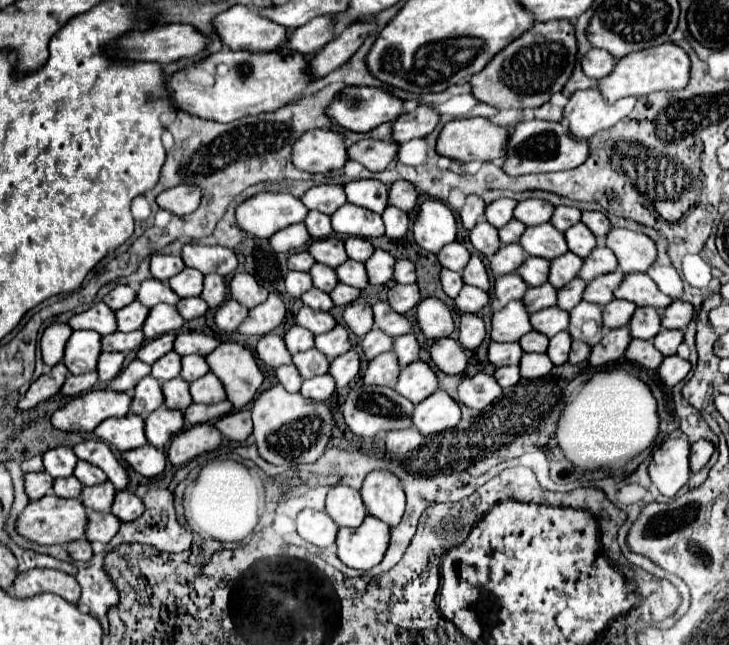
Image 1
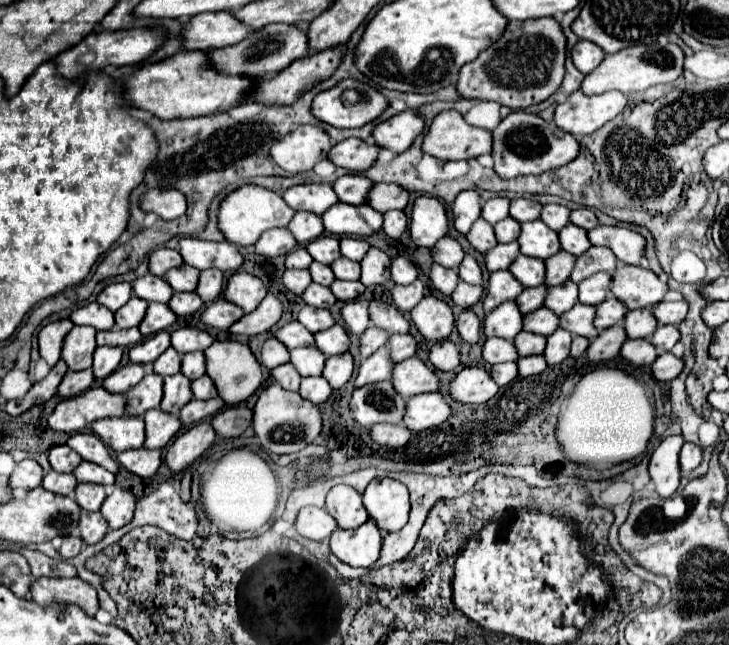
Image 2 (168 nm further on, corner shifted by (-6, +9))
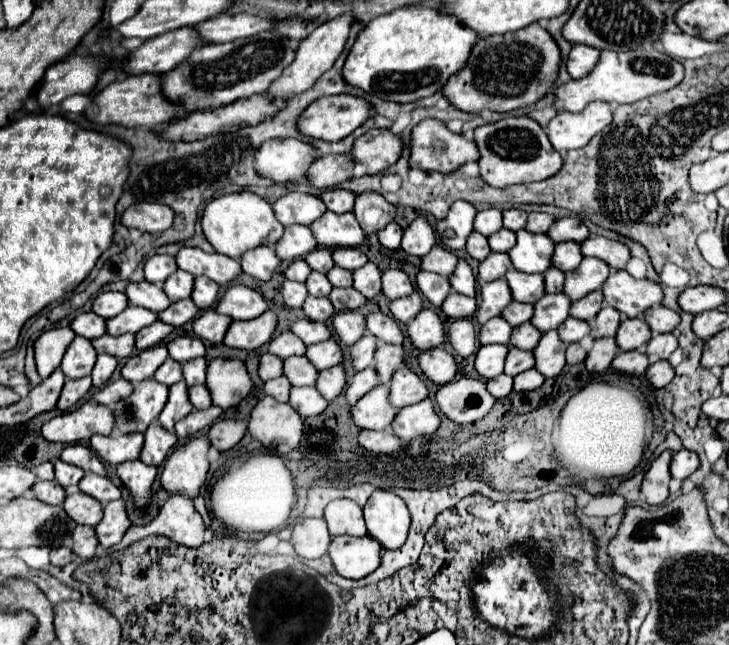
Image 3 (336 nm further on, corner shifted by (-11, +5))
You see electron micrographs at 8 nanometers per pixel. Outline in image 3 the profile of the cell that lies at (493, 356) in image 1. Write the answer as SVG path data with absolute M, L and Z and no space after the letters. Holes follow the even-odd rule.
M503 344L481 346L477 350L477 356L475 356L477 374L483 376L485 380L491 380L491 378L499 376L503 372L503 364L505 364L507 352L509 352L509 348L503 346Z

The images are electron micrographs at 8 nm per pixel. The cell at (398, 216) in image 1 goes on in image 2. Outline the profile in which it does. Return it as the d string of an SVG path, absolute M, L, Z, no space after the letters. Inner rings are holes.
M390 210L384 214L384 226L382 230L390 238L400 238L408 228L408 216L404 210Z

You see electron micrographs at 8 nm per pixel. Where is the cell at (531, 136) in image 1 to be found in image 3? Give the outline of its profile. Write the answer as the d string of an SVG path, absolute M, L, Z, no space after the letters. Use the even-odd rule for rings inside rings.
M509 116L493 124L477 126L473 140L479 148L481 178L485 184L495 188L547 180L555 176L563 166L561 154L551 148L543 128L529 116Z

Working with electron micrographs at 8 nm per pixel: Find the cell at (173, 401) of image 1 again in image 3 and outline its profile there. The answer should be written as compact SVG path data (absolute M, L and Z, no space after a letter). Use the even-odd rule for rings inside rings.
M181 380L181 382L177 382L175 386L169 388L169 400L167 400L163 412L159 414L159 424L161 424L165 430L173 432L173 426L175 426L181 418L185 418L191 410L193 410L193 406L191 406L189 396L187 396L187 386L185 386L183 380Z

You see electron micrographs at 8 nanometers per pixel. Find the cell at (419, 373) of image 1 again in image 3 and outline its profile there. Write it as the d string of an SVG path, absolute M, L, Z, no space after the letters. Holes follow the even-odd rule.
M399 366L395 370L395 376L391 378L391 404L399 410L411 404L417 404L427 398L427 386L425 382L407 366Z

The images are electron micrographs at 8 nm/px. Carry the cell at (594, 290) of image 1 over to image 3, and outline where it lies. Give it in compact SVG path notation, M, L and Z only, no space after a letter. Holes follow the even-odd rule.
M595 290L595 292L587 294L583 300L573 302L569 316L591 322L597 316L597 312L601 310L601 306L603 306L603 294L601 294L601 290Z

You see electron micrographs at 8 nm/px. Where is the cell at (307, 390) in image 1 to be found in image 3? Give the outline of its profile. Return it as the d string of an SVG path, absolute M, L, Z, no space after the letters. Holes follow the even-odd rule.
M303 386L303 388L291 388L289 394L289 404L299 412L299 416L309 418L317 416L327 408L327 400L313 388L313 386Z

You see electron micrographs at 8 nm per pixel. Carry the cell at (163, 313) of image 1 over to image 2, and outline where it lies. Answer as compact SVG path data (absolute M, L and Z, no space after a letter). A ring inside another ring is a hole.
M148 304L148 312L142 320L142 324L138 326L142 336L152 336L168 326L172 326L176 322L176 314L170 312L168 304Z

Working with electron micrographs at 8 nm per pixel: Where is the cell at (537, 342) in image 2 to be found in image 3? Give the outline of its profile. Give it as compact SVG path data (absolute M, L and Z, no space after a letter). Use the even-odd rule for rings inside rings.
M509 348L507 360L505 360L505 374L507 376L517 376L529 368L535 366L535 358L531 350L519 350L519 348Z

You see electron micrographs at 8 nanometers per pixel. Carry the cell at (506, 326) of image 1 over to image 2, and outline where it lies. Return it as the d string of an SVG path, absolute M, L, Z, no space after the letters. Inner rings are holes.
M514 302L500 304L484 318L486 336L514 340L514 336L520 330L522 330L522 312L518 312L518 304L514 304Z

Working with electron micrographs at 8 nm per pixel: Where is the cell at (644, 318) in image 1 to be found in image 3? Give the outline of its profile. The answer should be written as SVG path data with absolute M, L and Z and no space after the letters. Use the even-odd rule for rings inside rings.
M641 318L623 320L617 330L617 336L615 336L619 350L625 350L625 352L645 346L649 342L649 338L651 338L651 330L645 324L645 320L641 320Z

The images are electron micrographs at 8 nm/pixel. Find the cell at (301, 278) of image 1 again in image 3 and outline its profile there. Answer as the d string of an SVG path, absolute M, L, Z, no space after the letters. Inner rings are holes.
M285 280L283 288L281 288L281 294L283 294L285 306L289 306L289 308L301 308L303 302L305 302L305 298L307 298L307 288L301 282Z

